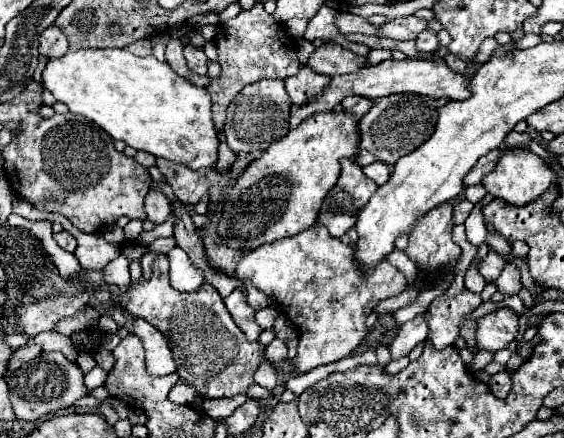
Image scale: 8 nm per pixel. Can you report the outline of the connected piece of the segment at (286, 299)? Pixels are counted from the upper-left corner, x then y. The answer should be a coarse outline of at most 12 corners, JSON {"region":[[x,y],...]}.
{"region":[[321,225],[245,253],[235,275],[299,329],[297,373],[351,355],[409,287],[361,275]]}

